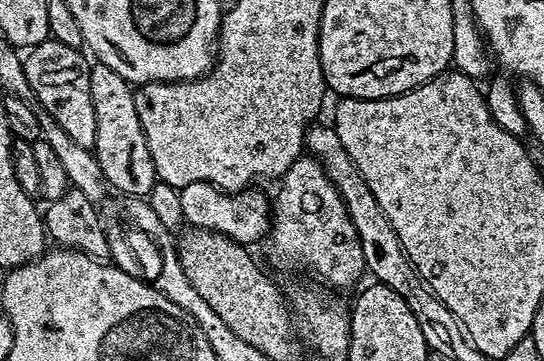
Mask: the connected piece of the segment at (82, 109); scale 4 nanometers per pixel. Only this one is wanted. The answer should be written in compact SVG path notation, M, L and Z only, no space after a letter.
M49 38L30 49L23 62L26 82L30 82L35 103L48 112L50 118L54 118L54 122L58 122L58 126L78 142L78 146L95 149L96 123L94 102L90 102L89 57L79 48Z

